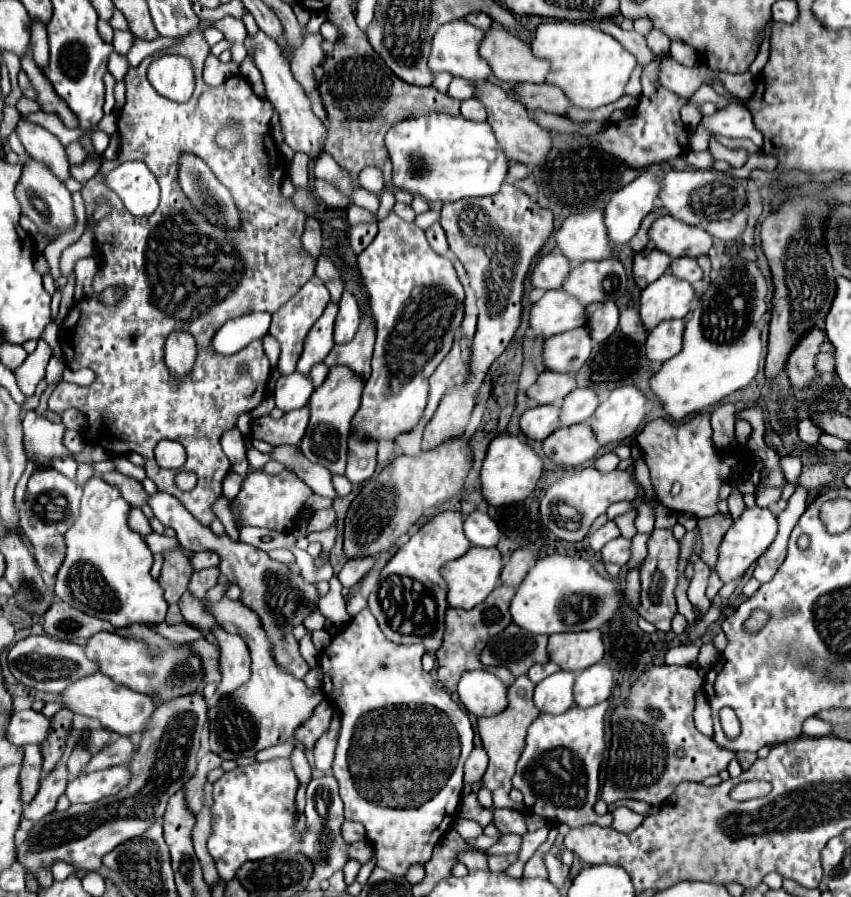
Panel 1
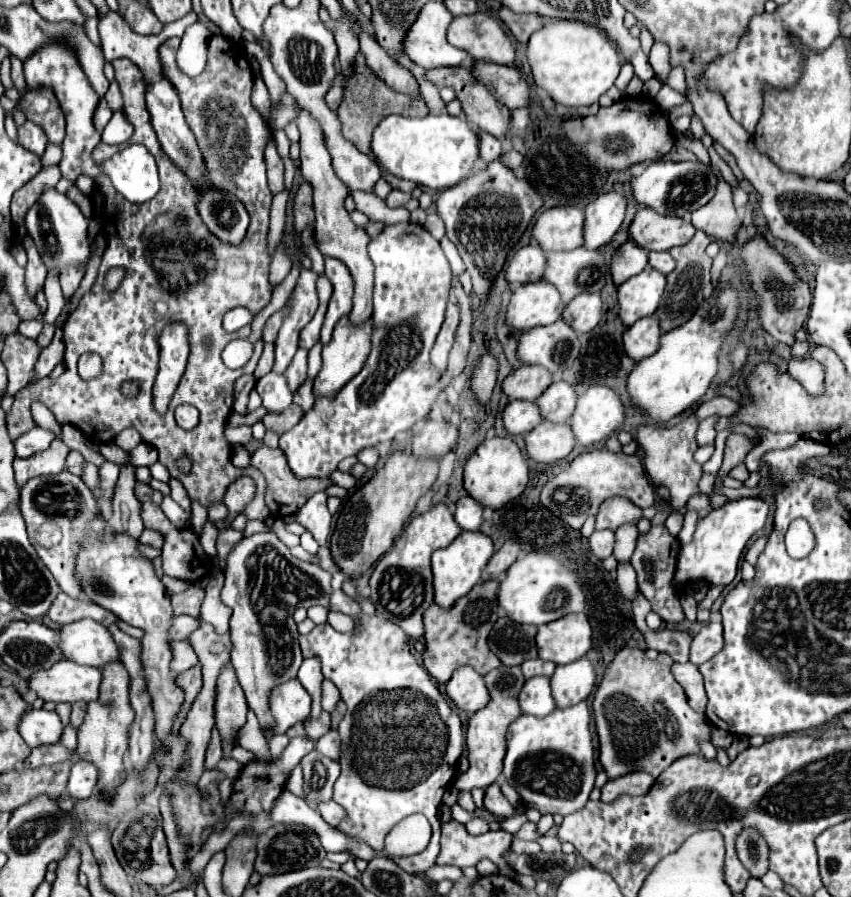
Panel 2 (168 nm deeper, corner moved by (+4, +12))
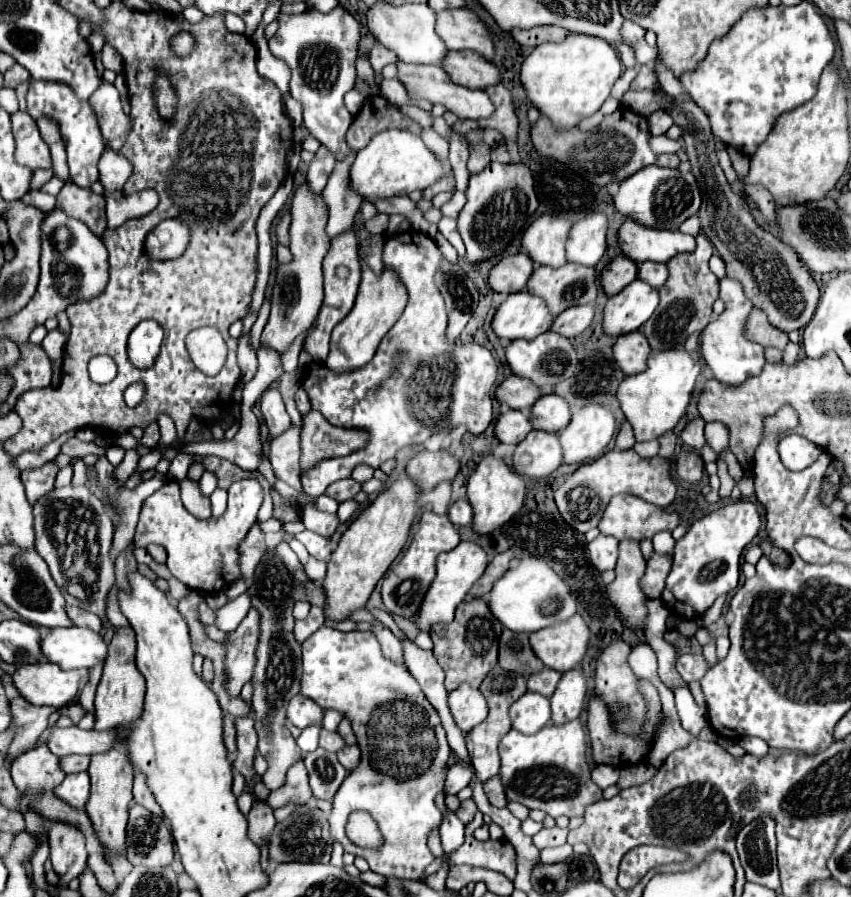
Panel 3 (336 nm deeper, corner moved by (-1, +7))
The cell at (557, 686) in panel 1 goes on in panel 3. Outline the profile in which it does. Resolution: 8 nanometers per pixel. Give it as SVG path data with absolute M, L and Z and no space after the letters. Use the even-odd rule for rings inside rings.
M526 692L510 706L512 728L522 734L536 734L550 722L550 700L536 692Z

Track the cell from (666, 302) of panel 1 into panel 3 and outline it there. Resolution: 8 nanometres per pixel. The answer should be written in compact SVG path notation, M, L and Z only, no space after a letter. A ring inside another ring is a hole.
M634 280L622 292L608 298L604 306L602 330L612 338L634 332L654 314L656 306L658 290L646 286L642 280Z

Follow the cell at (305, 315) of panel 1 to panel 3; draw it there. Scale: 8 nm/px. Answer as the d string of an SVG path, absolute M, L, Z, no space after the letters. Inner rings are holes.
M298 336L292 346L282 354L282 366L284 366L284 372L296 372L298 368L298 356L300 356L300 350L302 350L302 336Z

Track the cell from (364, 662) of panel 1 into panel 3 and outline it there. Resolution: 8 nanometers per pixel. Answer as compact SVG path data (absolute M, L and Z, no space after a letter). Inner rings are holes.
M322 626L302 644L302 666L304 666L304 674L302 674L300 694L306 698L312 698L322 710L332 708L332 710L338 710L344 718L348 718L356 732L358 746L362 748L360 766L346 776L338 794L334 796L332 812L330 812L332 836L342 844L344 852L364 858L370 864L370 870L376 874L382 874L386 878L394 876L402 880L422 880L426 866L434 860L434 854L426 846L426 834L430 832L430 828L442 822L442 814L434 804L434 796L444 788L446 768L450 760L450 746L446 742L446 732L440 724L436 710L422 694L414 676L406 668L392 664L390 660L384 658L380 650L380 642L370 630L368 632L360 632L360 630L340 632L340 630ZM354 810L368 810L378 822L384 836L384 846L380 850L358 848L346 838L344 834L346 818Z

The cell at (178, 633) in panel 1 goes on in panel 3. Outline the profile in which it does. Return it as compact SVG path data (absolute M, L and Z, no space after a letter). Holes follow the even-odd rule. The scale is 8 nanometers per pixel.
M250 608L240 628L230 632L230 638L226 642L228 646L226 688L232 696L238 696L242 686L252 678L252 672L256 666L258 638L260 638L260 614L254 608Z

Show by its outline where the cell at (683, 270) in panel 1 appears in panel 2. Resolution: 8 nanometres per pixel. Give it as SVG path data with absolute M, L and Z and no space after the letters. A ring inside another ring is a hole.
M653 251L649 253L649 265L661 273L671 273L675 269L675 259L669 251Z

